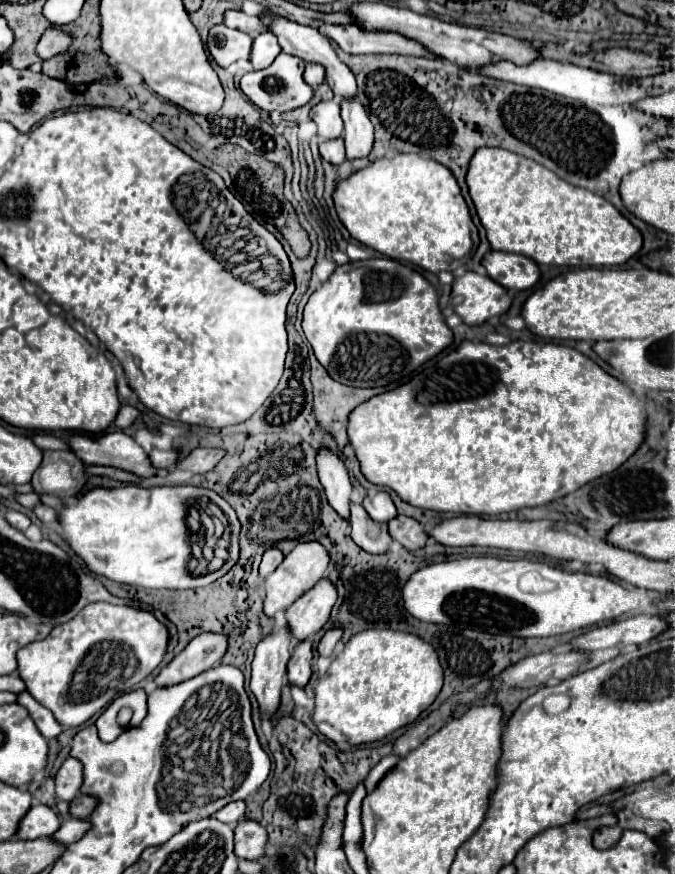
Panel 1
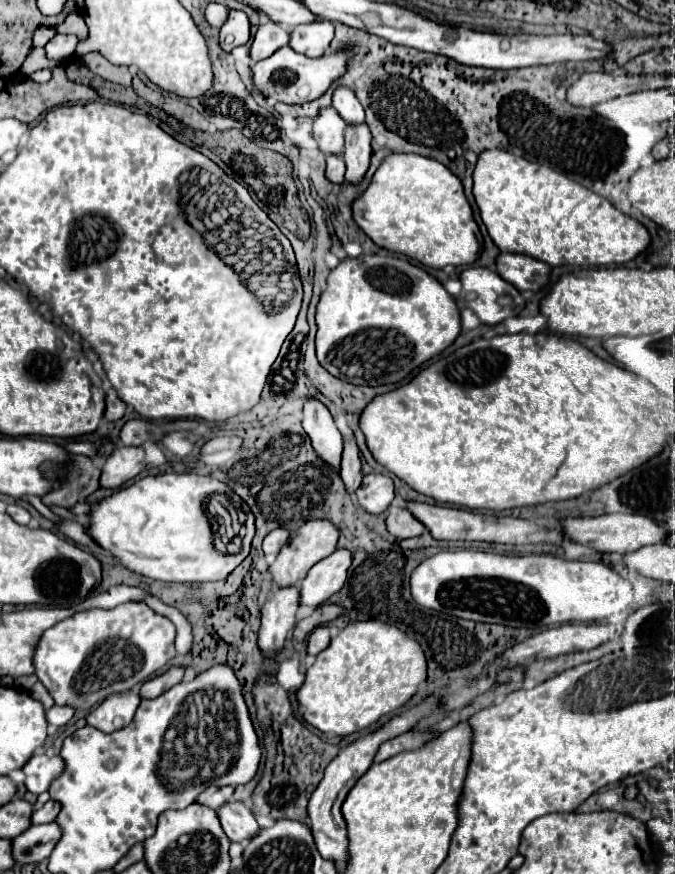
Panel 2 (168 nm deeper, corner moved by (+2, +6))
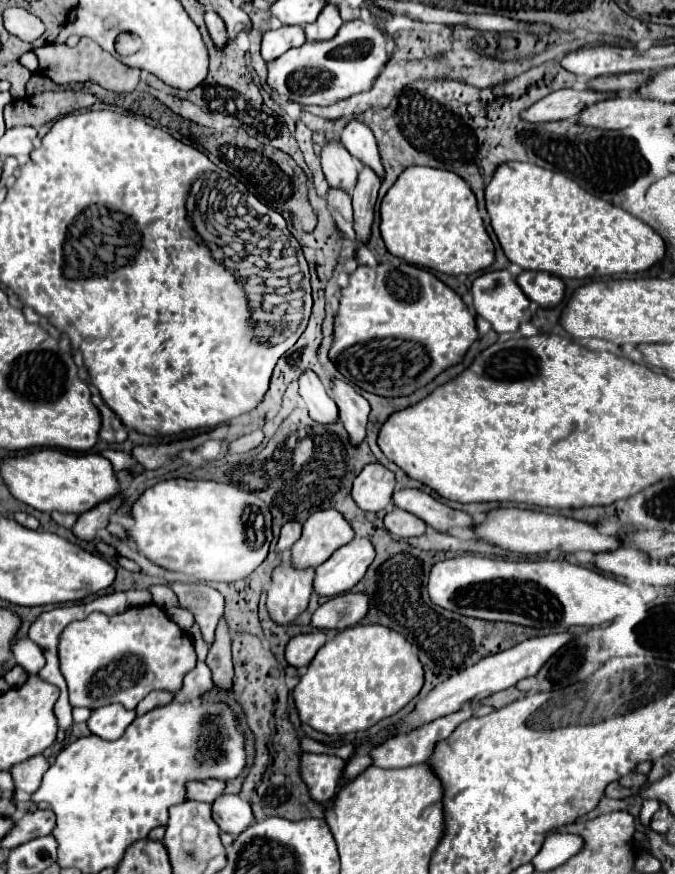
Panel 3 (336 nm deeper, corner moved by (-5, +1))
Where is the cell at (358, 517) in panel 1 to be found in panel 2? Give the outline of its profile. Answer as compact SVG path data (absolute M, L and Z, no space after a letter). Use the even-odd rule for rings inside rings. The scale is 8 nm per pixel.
M355 436L343 442L343 456L341 456L341 478L347 490L353 494L361 484L361 458L355 444Z

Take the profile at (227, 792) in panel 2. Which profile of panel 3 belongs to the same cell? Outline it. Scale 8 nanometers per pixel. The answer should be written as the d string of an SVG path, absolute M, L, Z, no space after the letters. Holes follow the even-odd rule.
M194 781L188 787L188 799L212 805L224 793L224 789L226 789L224 781Z

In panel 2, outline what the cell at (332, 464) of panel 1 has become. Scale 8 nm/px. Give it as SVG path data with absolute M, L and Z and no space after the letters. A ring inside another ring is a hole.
M317 398L303 400L303 428L309 434L315 452L335 470L339 470L343 436L337 430L331 412Z

